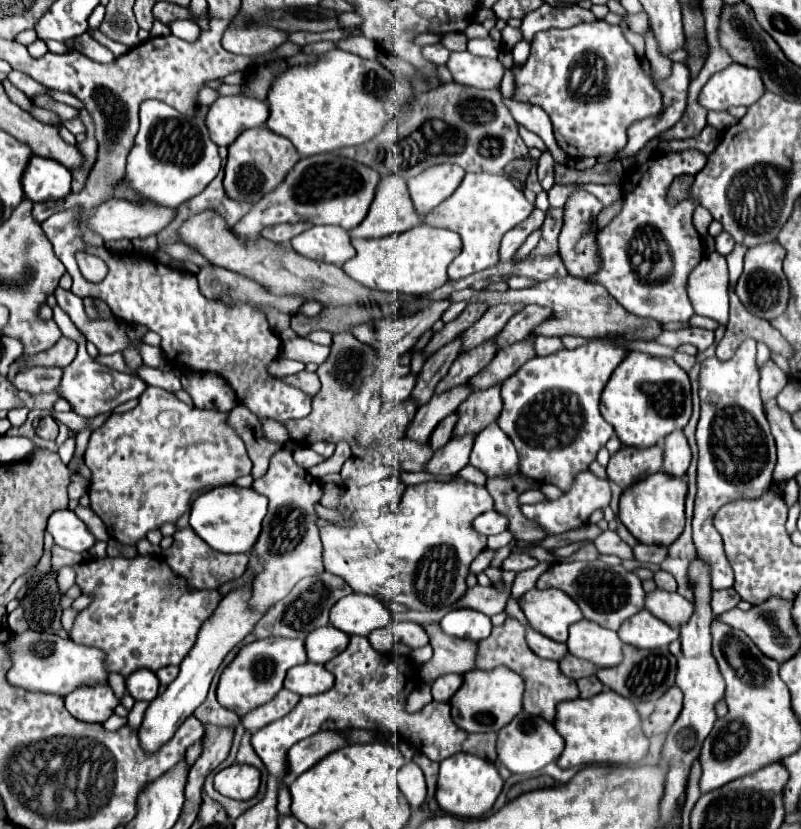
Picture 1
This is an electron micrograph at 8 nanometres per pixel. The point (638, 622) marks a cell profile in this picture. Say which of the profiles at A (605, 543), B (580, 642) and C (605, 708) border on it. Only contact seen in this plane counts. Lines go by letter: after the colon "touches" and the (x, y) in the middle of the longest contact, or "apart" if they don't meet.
A: apart
B: touches (620, 638)
C: apart

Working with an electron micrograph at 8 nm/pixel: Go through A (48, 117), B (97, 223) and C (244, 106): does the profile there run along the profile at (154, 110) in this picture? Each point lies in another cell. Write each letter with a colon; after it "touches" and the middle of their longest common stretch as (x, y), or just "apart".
A: apart
B: touches (165, 206)
C: touches (210, 134)

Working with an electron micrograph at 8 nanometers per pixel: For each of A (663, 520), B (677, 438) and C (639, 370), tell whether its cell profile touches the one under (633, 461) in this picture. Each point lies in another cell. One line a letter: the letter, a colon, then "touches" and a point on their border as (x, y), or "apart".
A: touches (642, 479)
B: touches (662, 457)
C: touches (641, 447)

